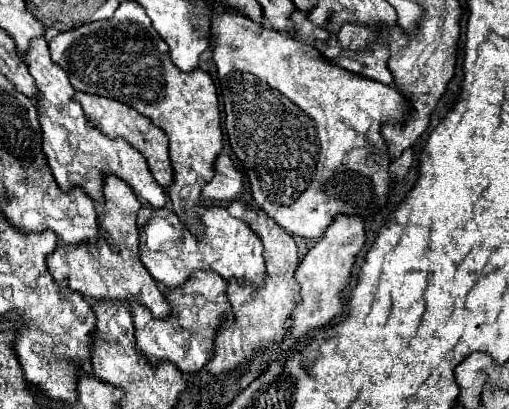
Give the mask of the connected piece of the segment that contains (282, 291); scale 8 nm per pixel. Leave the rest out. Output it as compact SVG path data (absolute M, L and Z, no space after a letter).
M257 210L257 218L251 220L249 226L263 240L263 258L267 266L265 284L263 288L247 288L235 284L235 280L227 280L227 298L233 308L233 320L223 320L221 332L215 334L213 358L207 362L207 368L213 374L233 370L241 362L251 360L255 352L259 352L259 348L283 340L283 336L287 334L287 322L291 320L291 312L295 308L295 302L299 300L299 286L293 278L299 260L293 238L279 224L275 224L275 220L271 220L263 210Z

